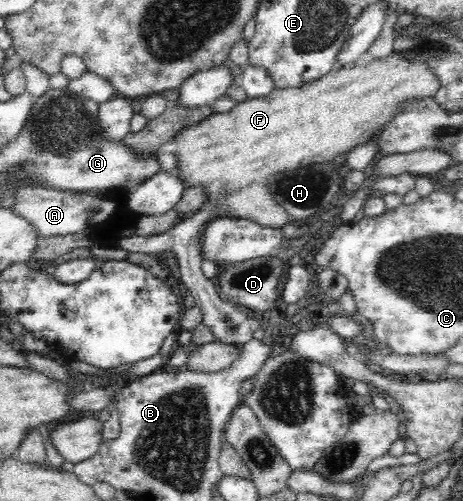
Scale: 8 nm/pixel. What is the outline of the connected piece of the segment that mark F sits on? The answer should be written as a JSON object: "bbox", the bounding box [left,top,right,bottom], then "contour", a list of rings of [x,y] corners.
{"bbox":[170,54,440,230],"contour":[[[392,54],[387,56],[386,59],[374,59],[372,64],[360,68],[352,68],[352,70],[346,70],[345,67],[335,67],[326,76],[322,76],[314,82],[308,82],[306,86],[300,86],[298,88],[290,89],[274,89],[271,90],[266,96],[259,97],[247,97],[242,102],[235,103],[234,108],[225,113],[214,113],[200,119],[197,123],[180,127],[170,140],[170,145],[173,144],[174,158],[176,158],[176,176],[182,180],[182,187],[185,190],[189,189],[202,189],[204,191],[205,201],[215,206],[219,216],[222,217],[234,217],[244,218],[256,222],[262,226],[262,228],[270,228],[272,230],[279,230],[280,226],[287,222],[297,222],[292,219],[292,215],[288,217],[286,211],[278,206],[277,202],[274,202],[272,194],[268,185],[268,178],[274,176],[274,174],[280,174],[280,172],[286,172],[290,169],[302,169],[311,167],[314,164],[324,164],[324,162],[333,162],[335,158],[338,158],[340,154],[350,152],[358,145],[362,145],[364,142],[368,142],[369,138],[374,134],[381,132],[384,129],[384,124],[390,122],[398,112],[404,110],[406,106],[406,100],[418,100],[422,97],[434,97],[438,88],[440,88],[440,79],[430,74],[430,67],[420,66],[420,64],[410,64],[410,54]]]}

